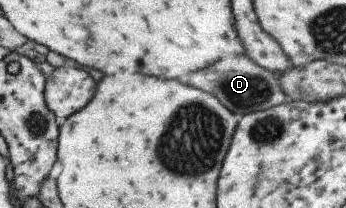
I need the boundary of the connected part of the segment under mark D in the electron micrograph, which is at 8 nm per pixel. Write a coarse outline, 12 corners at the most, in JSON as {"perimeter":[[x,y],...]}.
{"perimeter":[[227,55],[187,84],[237,116],[285,101],[277,76]]}

